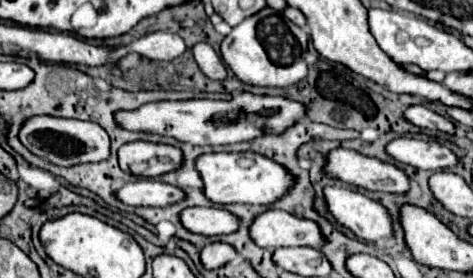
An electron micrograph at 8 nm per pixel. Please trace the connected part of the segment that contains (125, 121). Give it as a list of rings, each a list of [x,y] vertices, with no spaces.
[[[248,92],[234,94],[232,100],[182,100],[152,102],[134,112],[118,112],[116,122],[126,130],[146,130],[160,136],[172,136],[180,142],[198,146],[222,146],[258,138],[258,134],[280,134],[298,118],[306,116],[306,108],[284,96],[254,96]]]

